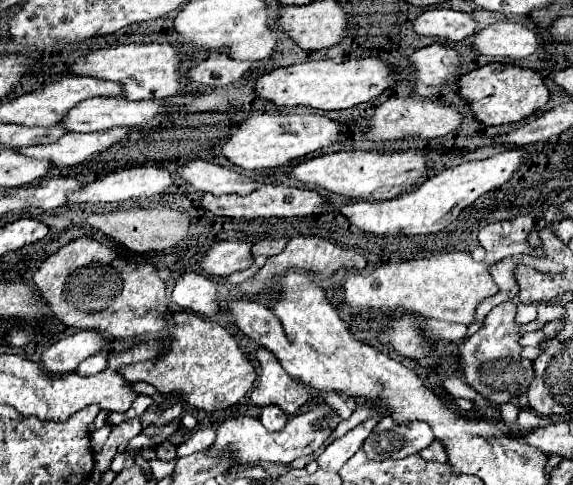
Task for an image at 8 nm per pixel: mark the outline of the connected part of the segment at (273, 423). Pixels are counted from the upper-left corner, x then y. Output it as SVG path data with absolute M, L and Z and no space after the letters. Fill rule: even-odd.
M267 405L267 407L263 407L259 419L261 419L261 423L267 431L279 431L279 429L285 427L289 415L277 405Z

